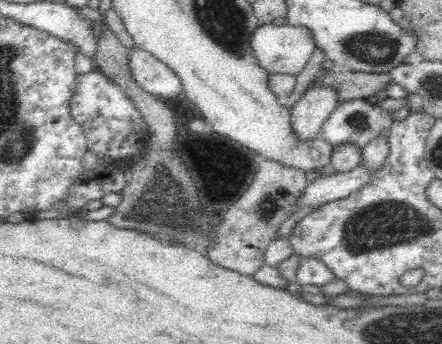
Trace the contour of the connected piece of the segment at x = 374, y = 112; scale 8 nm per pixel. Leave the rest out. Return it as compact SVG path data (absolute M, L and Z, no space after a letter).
M367 98L340 101L321 127L321 136L335 146L355 143L361 148L376 136L387 134L394 123L391 113Z

